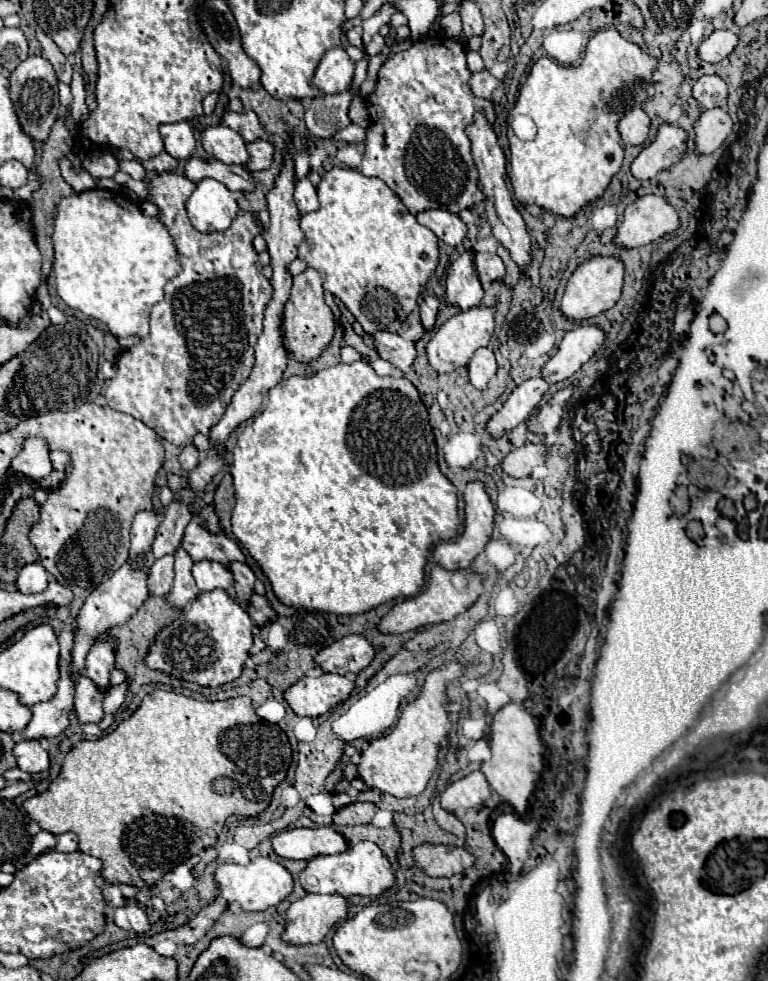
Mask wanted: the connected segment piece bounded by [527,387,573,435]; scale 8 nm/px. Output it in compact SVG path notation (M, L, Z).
M567 387L567 389L561 389L557 391L547 403L549 405L543 405L531 419L529 419L529 431L531 433L537 433L537 435L549 435L557 429L559 421L561 421L561 415L563 415L563 405L567 403L567 399L573 395L573 389Z

